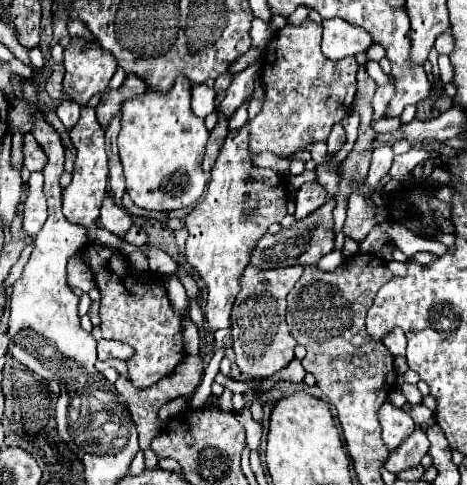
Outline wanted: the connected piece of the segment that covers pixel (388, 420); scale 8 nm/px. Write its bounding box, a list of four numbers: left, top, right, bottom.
[379,402,415,450]

